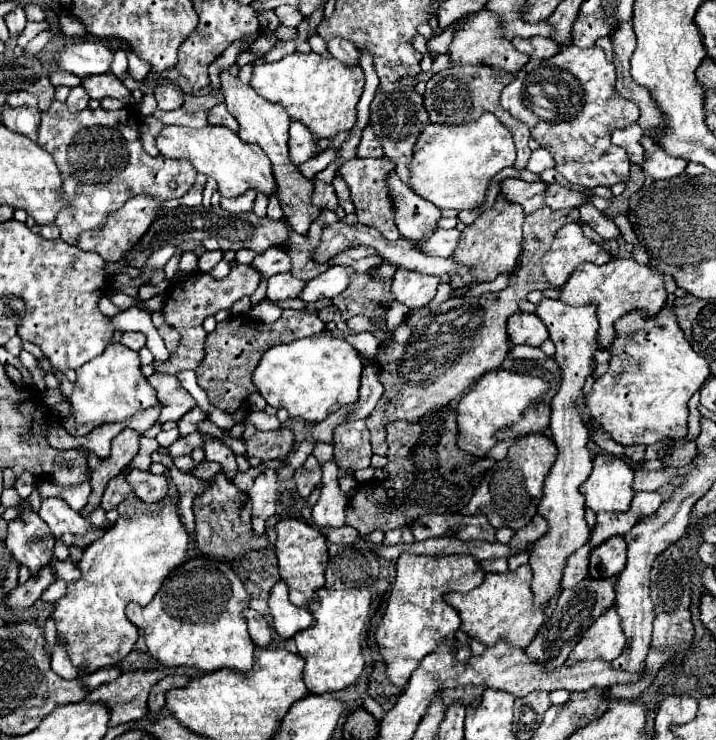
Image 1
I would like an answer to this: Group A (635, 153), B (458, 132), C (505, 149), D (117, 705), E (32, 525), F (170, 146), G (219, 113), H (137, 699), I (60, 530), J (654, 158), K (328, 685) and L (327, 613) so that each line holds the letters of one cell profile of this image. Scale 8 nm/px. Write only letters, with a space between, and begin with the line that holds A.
A
B C
D H
E
F
G
I
J
K L

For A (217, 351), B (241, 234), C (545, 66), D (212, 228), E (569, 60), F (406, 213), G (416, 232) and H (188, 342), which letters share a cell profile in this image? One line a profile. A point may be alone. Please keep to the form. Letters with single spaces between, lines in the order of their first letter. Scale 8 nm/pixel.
A
B D
C E
F G
H

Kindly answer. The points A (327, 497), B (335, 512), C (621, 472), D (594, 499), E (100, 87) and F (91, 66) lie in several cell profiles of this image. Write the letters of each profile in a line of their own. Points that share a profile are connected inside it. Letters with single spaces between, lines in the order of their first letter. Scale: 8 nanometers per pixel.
A B
C D
E
F

